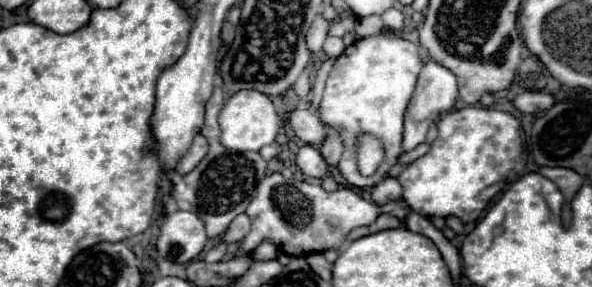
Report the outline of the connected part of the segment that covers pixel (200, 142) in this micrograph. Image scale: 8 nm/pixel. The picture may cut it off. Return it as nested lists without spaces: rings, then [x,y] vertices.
[[[197,134],[195,140],[193,140],[193,144],[191,144],[191,148],[189,148],[189,152],[179,160],[177,172],[179,174],[191,172],[203,160],[205,154],[207,154],[207,138],[203,134]]]

